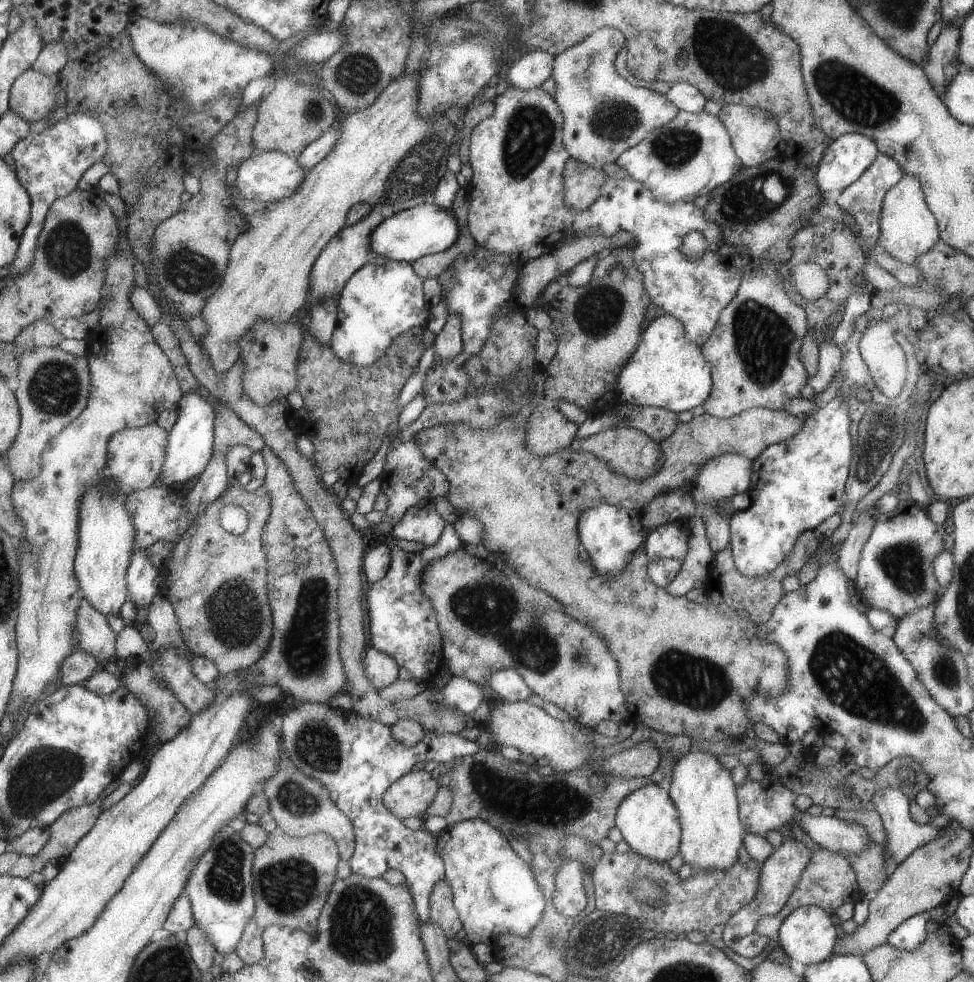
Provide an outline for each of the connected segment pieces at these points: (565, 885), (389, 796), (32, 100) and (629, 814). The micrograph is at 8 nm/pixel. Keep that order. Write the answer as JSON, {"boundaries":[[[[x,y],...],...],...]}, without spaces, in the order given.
{"boundaries":[[[[579,857],[567,859],[557,872],[555,886],[556,907],[567,917],[582,914],[584,898],[581,889],[581,864]]],[[[424,769],[409,771],[399,777],[382,796],[382,804],[400,821],[421,817],[437,794],[439,784]]],[[[27,69],[15,81],[8,110],[16,112],[28,124],[49,118],[57,104],[62,88],[59,74],[47,76],[35,69]]],[[[651,783],[631,791],[617,808],[614,825],[630,849],[642,857],[667,862],[678,853],[681,844],[678,809],[675,808],[665,785]]]]}

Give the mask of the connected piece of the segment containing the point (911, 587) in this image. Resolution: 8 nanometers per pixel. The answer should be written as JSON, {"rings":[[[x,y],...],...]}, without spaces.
{"rings":[[[897,499],[896,508],[886,513],[877,514],[873,528],[862,546],[858,560],[858,571],[851,583],[851,590],[861,600],[867,602],[868,608],[885,610],[897,622],[909,615],[911,611],[934,603],[939,596],[938,582],[932,569],[932,561],[944,550],[942,525],[936,525],[928,516],[926,509],[912,504],[908,506],[904,500]]]}

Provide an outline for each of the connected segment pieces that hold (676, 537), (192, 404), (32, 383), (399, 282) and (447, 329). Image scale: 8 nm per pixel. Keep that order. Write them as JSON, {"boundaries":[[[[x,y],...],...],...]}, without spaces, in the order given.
{"boundaries":[[[[674,520],[655,527],[649,532],[644,553],[649,561],[659,559],[684,559],[687,552],[689,527],[686,520]]],[[[193,392],[183,393],[182,398],[178,400],[177,418],[168,434],[166,458],[160,476],[163,486],[179,482],[187,488],[202,474],[212,455],[215,412],[213,405]]],[[[61,347],[36,348],[20,360],[14,384],[22,412],[19,436],[5,454],[9,470],[17,481],[30,481],[42,471],[43,453],[50,440],[61,434],[89,406],[92,387],[90,362],[65,352]]],[[[371,255],[369,260],[350,276],[336,301],[336,325],[328,347],[336,357],[347,362],[371,364],[377,360],[402,332],[426,323],[430,305],[423,298],[421,283],[422,280],[414,271],[412,264]]],[[[449,313],[441,331],[434,338],[433,363],[446,361],[458,355],[462,349],[461,318],[457,313]]]]}

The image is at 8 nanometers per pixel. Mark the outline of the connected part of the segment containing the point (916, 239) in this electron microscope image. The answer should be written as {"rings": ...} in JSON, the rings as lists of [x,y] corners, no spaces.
{"rings":[[[903,173],[902,178],[887,190],[882,203],[880,232],[876,243],[887,254],[908,265],[919,255],[934,249],[938,239],[938,221],[928,208],[925,192],[913,173]]]}

